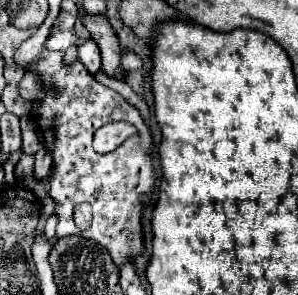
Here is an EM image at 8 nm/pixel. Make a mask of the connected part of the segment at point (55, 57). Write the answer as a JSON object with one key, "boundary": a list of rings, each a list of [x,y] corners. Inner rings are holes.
{"boundary":[[[44,50],[28,68],[28,72],[36,74],[36,78],[42,84],[44,90],[44,98],[36,104],[36,108],[32,110],[32,116],[44,136],[46,146],[52,152],[52,180],[50,180],[50,198],[56,202],[56,216],[58,216],[58,226],[56,226],[56,238],[62,236],[70,236],[70,234],[78,234],[84,238],[90,238],[98,244],[102,244],[104,248],[108,248],[114,264],[120,268],[126,262],[132,262],[134,258],[138,258],[144,250],[144,234],[142,234],[142,210],[146,208],[146,204],[150,202],[150,194],[154,190],[154,182],[156,182],[156,172],[152,166],[152,136],[148,126],[144,124],[140,112],[128,104],[118,92],[110,90],[108,86],[100,84],[88,70],[86,66],[76,60],[72,64],[64,64],[64,52],[50,52]],[[110,120],[126,120],[132,122],[138,128],[138,134],[130,136],[122,146],[118,146],[114,152],[110,154],[98,154],[92,150],[92,134],[104,126]],[[80,202],[90,202],[92,204],[92,214],[94,214],[94,222],[88,230],[78,230],[74,224],[74,206]]]}

